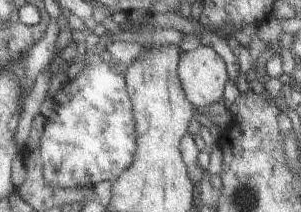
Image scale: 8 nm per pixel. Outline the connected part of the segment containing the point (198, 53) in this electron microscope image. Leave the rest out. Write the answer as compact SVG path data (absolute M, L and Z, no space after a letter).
M206 45L183 52L179 76L186 96L196 109L222 100L228 80L231 80L226 61Z

